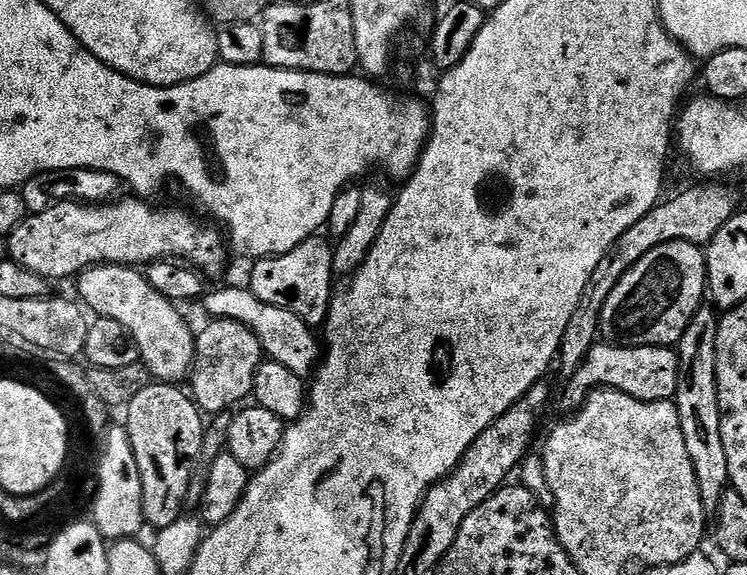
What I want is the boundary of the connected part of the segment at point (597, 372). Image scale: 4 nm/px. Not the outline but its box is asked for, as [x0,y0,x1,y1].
[564,342,679,410]

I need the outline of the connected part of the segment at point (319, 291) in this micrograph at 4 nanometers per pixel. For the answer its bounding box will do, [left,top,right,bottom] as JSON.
[248,237,334,328]

